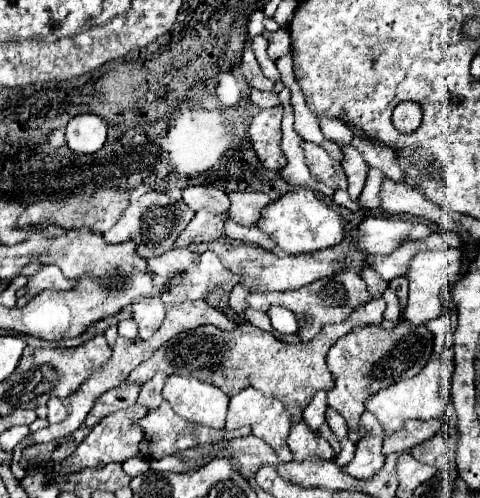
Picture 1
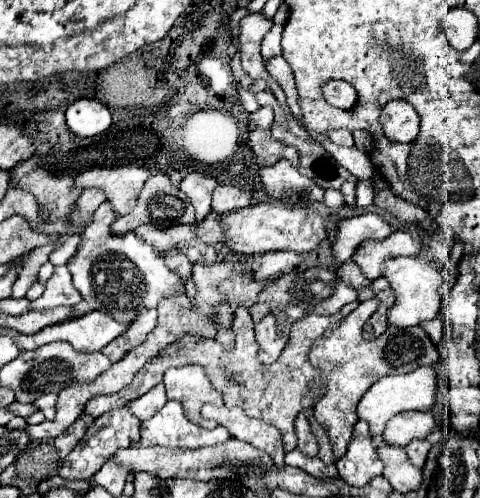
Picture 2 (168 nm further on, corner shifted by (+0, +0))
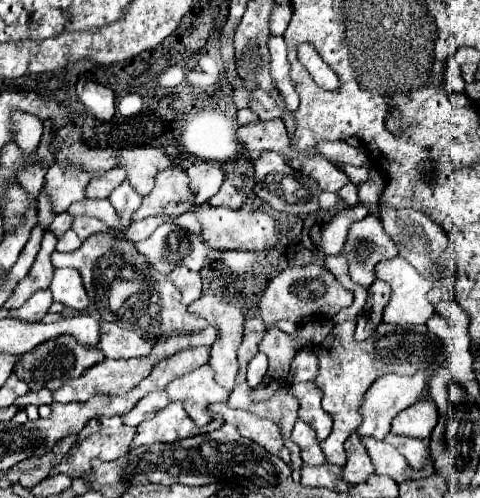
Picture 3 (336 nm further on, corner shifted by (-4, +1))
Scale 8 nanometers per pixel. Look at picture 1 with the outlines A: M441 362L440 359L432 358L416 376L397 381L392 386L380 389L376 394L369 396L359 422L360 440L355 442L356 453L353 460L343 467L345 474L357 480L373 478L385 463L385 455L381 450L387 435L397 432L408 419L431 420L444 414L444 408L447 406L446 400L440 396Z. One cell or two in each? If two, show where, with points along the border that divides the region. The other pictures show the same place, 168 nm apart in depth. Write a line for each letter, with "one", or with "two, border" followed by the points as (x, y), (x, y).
A: two, border (365, 411), (369, 411), (377, 419), (386, 435)

